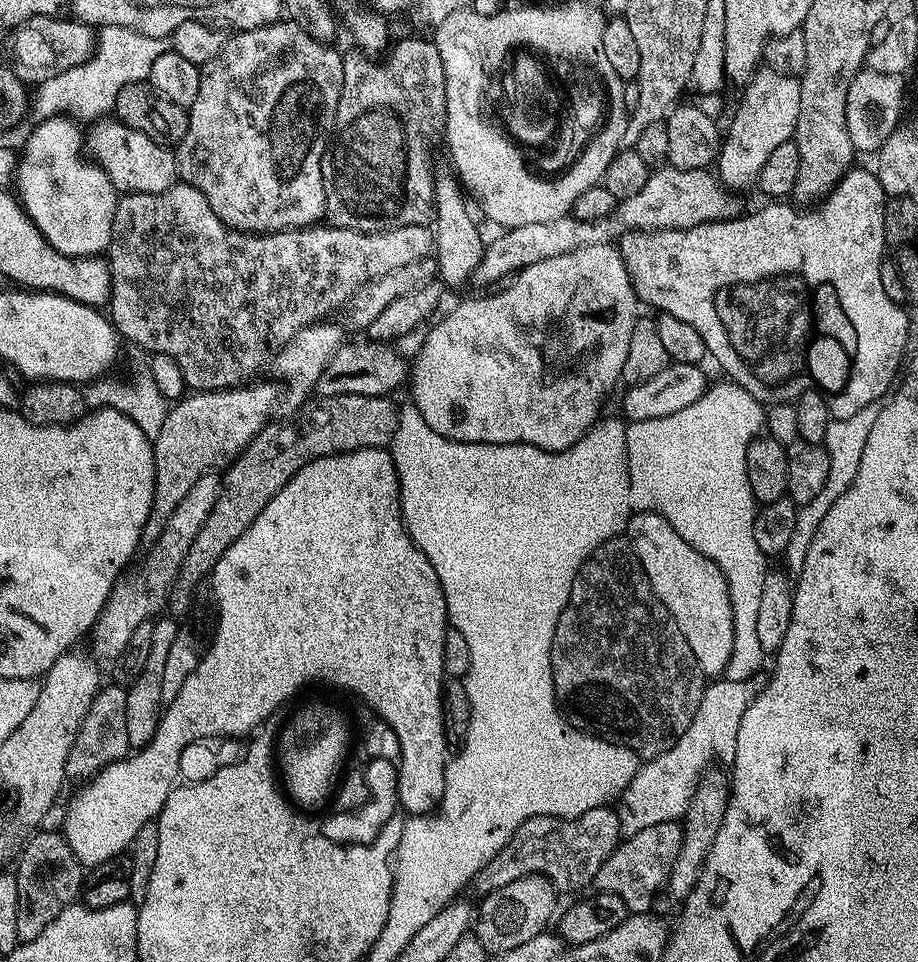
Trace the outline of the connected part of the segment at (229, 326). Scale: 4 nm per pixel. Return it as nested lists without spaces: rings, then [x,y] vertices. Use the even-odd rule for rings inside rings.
[[[177,182],[164,192],[130,192],[121,195],[116,201],[116,213],[112,223],[112,237],[108,243],[106,259],[112,275],[112,297],[110,301],[110,319],[116,326],[117,333],[125,341],[145,348],[148,354],[169,355],[178,364],[182,378],[189,389],[198,392],[218,392],[225,388],[238,388],[247,385],[260,367],[267,365],[300,328],[323,321],[331,312],[339,313],[347,304],[354,290],[382,274],[390,274],[397,266],[406,266],[409,262],[418,262],[432,256],[434,252],[434,232],[427,224],[418,226],[398,226],[384,232],[359,232],[349,228],[331,226],[309,226],[287,232],[239,232],[237,228],[228,228],[214,214],[210,202],[194,186]]]

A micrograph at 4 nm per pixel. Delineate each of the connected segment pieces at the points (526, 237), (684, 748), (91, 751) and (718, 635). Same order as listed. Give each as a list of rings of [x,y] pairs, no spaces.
[[[661,166],[649,175],[646,186],[642,186],[638,194],[619,201],[606,216],[585,218],[569,214],[550,222],[533,222],[531,226],[507,229],[502,238],[486,245],[482,262],[478,262],[478,270],[474,270],[471,283],[484,290],[488,283],[507,281],[526,266],[534,266],[534,262],[558,258],[558,254],[570,254],[570,250],[582,250],[586,246],[612,244],[626,232],[686,230],[715,220],[735,220],[742,212],[736,196],[739,195],[725,188],[711,171]]]
[[[761,674],[746,678],[746,682],[730,682],[716,678],[705,687],[704,697],[686,730],[662,754],[645,759],[640,769],[618,801],[620,826],[625,833],[641,832],[646,826],[658,826],[658,822],[679,821],[688,808],[690,798],[696,789],[696,783],[704,775],[708,764],[715,756],[721,756],[724,762],[731,762],[736,753],[738,726],[742,726],[742,714],[746,706],[768,684],[768,676]]]
[[[108,682],[97,692],[94,702],[90,702],[90,710],[86,710],[86,718],[82,718],[82,726],[74,738],[74,746],[66,762],[64,774],[69,781],[87,782],[106,766],[129,755],[130,745],[126,734],[127,693],[127,687]]]
[[[633,511],[626,536],[654,594],[670,610],[678,630],[686,634],[686,642],[690,642],[690,650],[694,650],[694,658],[705,677],[719,677],[726,662],[730,662],[730,650],[734,650],[734,610],[722,570],[683,540],[666,518],[653,512]]]

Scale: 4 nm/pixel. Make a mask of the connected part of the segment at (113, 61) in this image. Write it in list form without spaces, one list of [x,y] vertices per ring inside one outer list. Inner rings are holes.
[[[122,26],[101,27],[96,37],[96,49],[86,62],[54,78],[39,81],[37,88],[40,89],[31,97],[27,119],[38,125],[61,114],[77,122],[95,122],[107,117],[116,107],[118,90],[122,90],[122,86],[145,83],[150,66],[154,66],[154,61],[169,48],[169,41],[163,36],[138,34]]]

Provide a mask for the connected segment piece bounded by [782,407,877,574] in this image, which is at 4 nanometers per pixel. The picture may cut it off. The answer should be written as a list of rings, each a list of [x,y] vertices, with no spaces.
[[[875,407],[863,408],[858,410],[858,414],[850,414],[850,418],[834,418],[830,422],[823,442],[830,458],[830,475],[826,477],[826,486],[822,486],[822,491],[816,497],[797,507],[794,535],[791,536],[790,546],[786,546],[782,557],[783,563],[788,563],[789,573],[800,573],[802,562],[806,562],[806,550],[810,550],[810,542],[814,542],[814,530],[818,530],[818,522],[826,518],[830,506],[834,506],[834,502],[838,502],[838,498],[842,498],[842,494],[846,494],[846,490],[854,482],[854,474],[858,474],[858,466],[862,462],[862,449],[866,447],[866,438],[870,435],[870,426],[874,426],[876,414]]]

